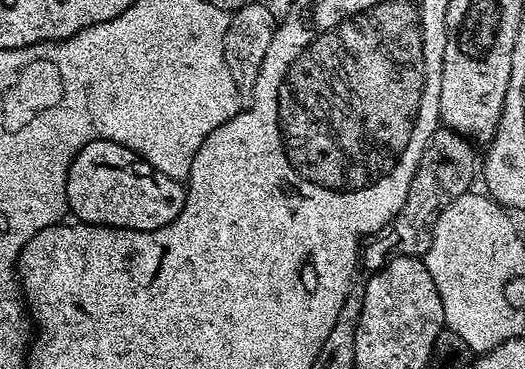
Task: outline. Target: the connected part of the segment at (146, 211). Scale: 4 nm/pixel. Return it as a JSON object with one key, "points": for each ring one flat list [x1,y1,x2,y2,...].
{"points":[[92,140,80,148,68,168,66,181,66,204,71,215,79,222,91,222,93,226,115,226,129,230,155,230,164,228,180,216,186,203,186,191,177,178,164,176,152,164,148,164,134,150,112,140]]}

